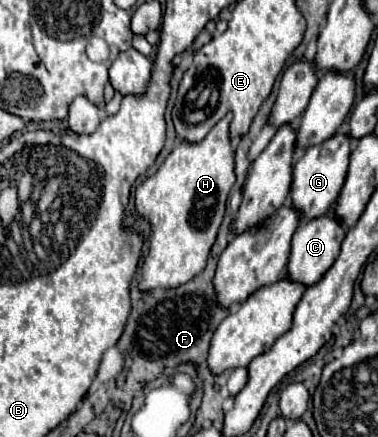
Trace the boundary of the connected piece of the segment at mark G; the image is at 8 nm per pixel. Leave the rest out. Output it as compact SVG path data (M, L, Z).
M337 131L331 139L315 145L315 147L307 147L303 157L297 159L297 163L293 167L291 201L303 213L303 217L319 217L335 205L335 201L343 189L345 177L347 177L351 147L353 147L353 139L345 131Z

